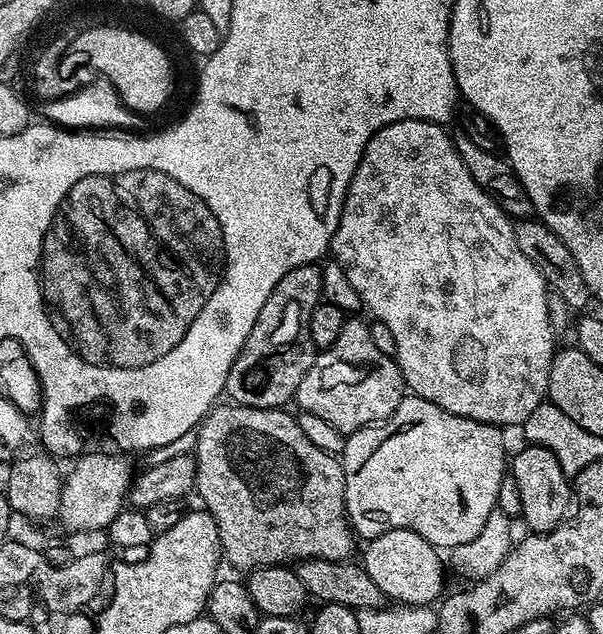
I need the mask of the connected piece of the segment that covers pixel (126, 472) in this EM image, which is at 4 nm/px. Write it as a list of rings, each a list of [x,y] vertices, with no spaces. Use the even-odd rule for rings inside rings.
[[[88,453],[82,454],[80,458],[76,460],[77,463],[73,467],[73,472],[66,474],[64,476],[62,485],[61,485],[61,514],[59,516],[59,523],[62,523],[63,526],[66,527],[66,532],[75,532],[79,530],[101,530],[105,531],[111,525],[116,515],[119,514],[127,503],[127,496],[129,494],[129,485],[133,481],[133,477],[135,474],[135,467],[132,467],[131,464],[128,463],[126,456],[121,453],[113,453],[117,455],[88,455]]]

